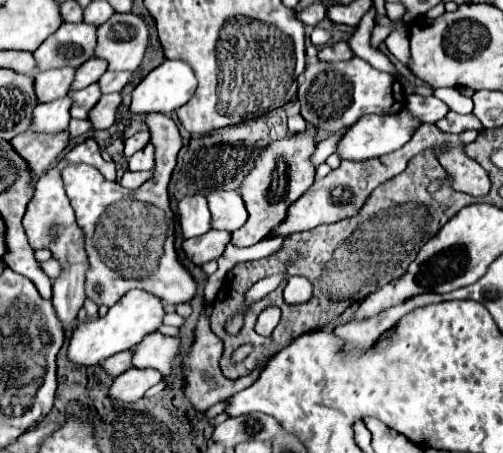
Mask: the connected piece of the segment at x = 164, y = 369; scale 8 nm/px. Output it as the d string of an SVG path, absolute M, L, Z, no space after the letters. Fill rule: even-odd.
M159 332L147 334L139 346L133 348L133 366L135 368L155 368L163 376L171 372L171 360L179 352L179 338L163 336Z

